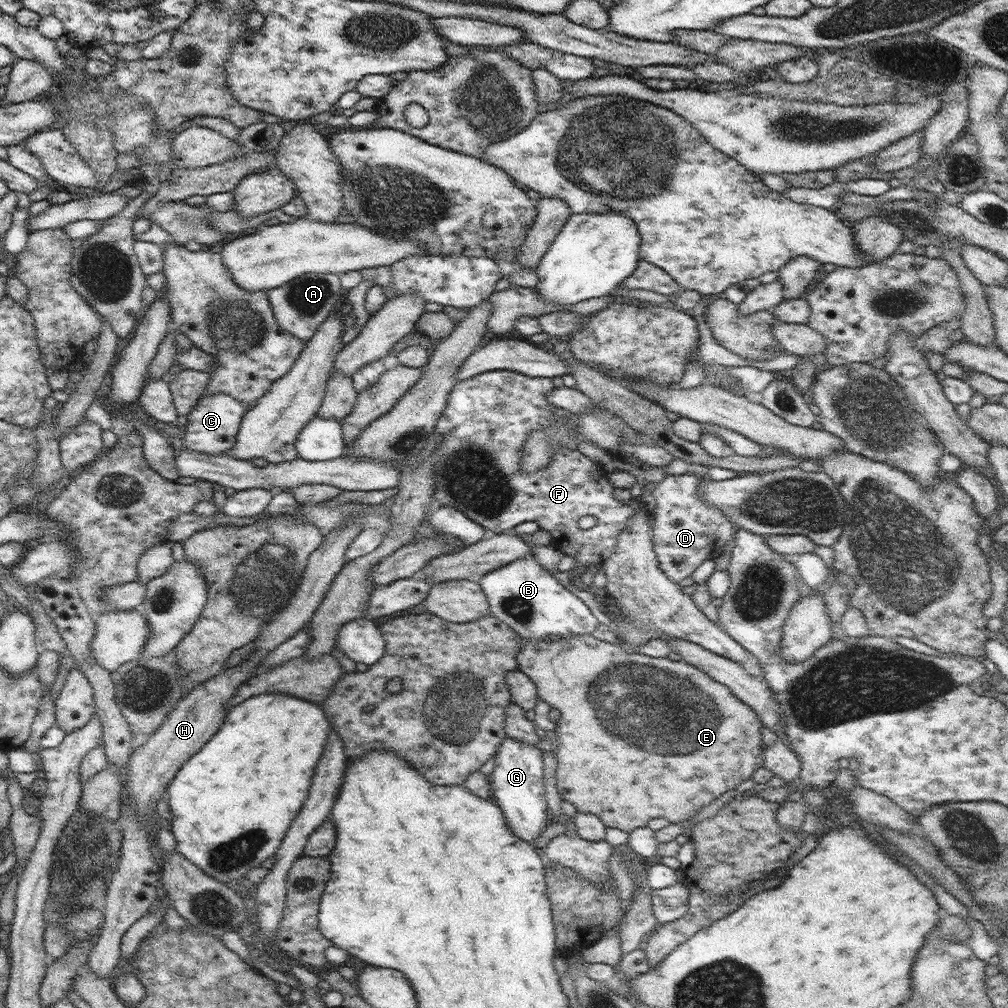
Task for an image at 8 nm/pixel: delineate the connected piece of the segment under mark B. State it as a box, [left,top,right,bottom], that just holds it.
[477,554,598,642]

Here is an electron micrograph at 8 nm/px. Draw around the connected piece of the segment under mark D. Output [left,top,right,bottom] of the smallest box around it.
[649,473,736,583]

